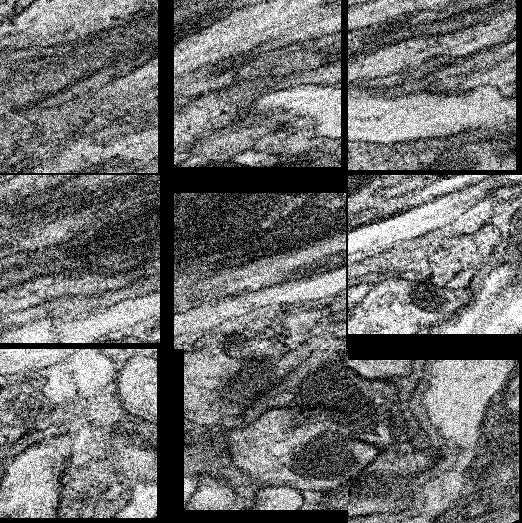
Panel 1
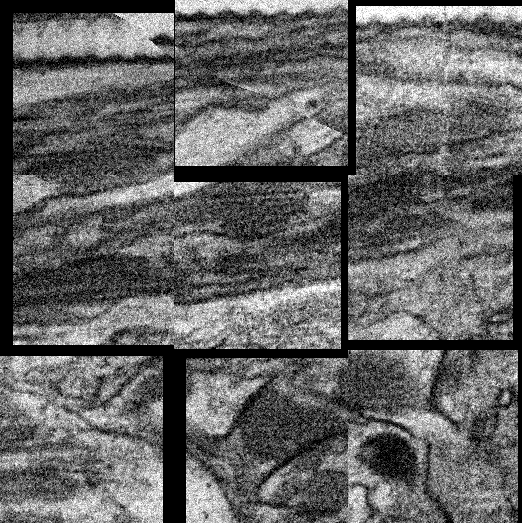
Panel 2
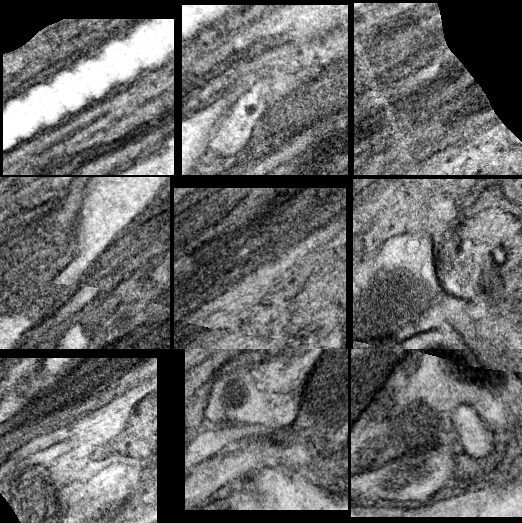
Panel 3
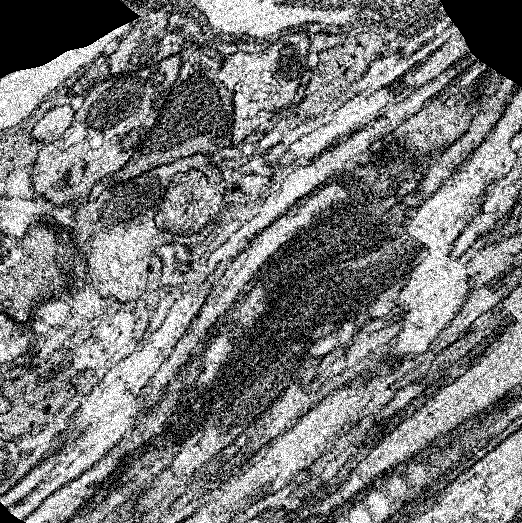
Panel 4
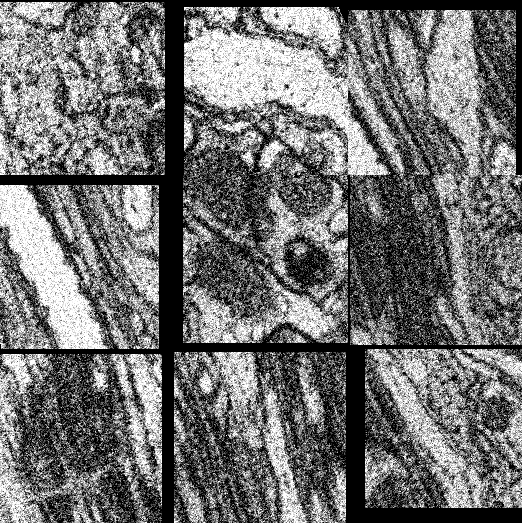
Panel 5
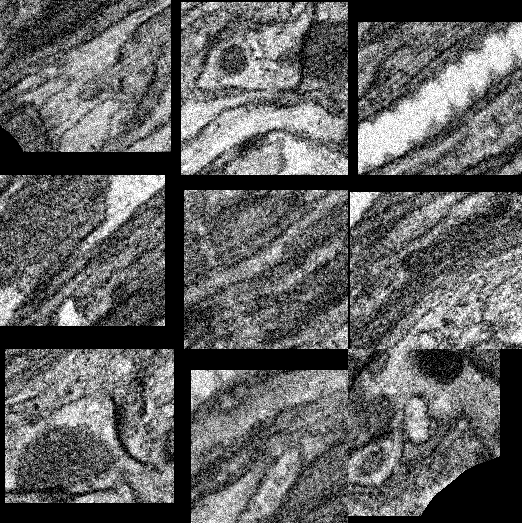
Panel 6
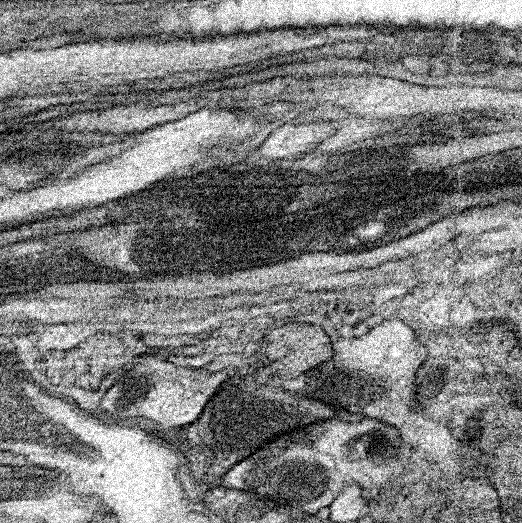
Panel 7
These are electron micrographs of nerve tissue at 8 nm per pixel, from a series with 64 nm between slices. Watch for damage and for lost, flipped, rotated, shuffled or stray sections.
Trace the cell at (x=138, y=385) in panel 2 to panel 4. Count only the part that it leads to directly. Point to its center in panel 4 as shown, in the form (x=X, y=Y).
(x=246, y=82)

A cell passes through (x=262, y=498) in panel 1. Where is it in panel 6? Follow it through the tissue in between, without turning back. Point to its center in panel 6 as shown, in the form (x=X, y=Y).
(x=415, y=420)

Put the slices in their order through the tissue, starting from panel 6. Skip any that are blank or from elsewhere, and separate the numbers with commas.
6, 3, 2, 5, 7, 4, 1

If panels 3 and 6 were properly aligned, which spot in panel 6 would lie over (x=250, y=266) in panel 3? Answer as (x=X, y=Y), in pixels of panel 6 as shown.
(x=452, y=274)

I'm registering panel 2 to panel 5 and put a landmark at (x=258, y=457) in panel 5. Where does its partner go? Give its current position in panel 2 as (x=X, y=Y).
(x=59, y=186)

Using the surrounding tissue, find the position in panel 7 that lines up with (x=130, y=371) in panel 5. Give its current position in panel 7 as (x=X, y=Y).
(x=376, y=264)

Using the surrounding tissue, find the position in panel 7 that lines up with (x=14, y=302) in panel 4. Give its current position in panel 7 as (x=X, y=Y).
(x=497, y=399)

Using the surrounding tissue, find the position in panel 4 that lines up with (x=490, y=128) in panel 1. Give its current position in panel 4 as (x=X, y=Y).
(x=477, y=139)

